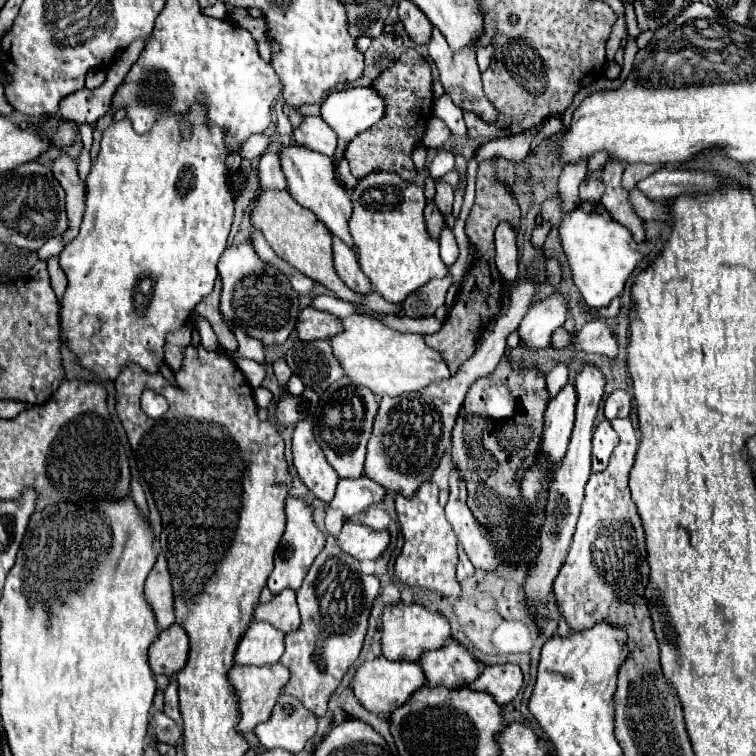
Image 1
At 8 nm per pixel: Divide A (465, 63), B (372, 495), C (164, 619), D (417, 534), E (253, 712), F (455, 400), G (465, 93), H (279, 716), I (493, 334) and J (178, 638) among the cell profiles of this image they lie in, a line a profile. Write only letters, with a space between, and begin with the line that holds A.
A G
B
C
D
E
F I
H
J

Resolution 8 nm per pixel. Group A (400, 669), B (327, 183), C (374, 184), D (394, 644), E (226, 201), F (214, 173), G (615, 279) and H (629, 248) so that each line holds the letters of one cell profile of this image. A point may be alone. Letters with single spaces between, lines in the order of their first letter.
A
B
C
D
E F
G H

